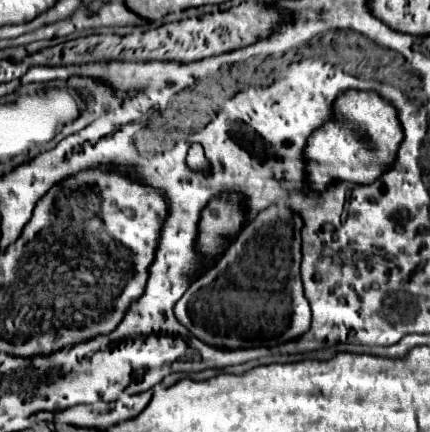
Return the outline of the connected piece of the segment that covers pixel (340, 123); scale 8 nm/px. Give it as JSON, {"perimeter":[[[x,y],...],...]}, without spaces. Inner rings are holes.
{"perimeter":[[[348,90],[338,96],[334,102],[334,120],[316,130],[306,146],[306,160],[308,160],[308,180],[310,186],[316,190],[324,190],[332,180],[348,180],[356,184],[370,184],[374,182],[394,160],[394,152],[402,142],[402,128],[396,118],[396,110],[380,98],[376,92],[356,92]],[[362,138],[370,138],[370,146],[362,142]]]}

